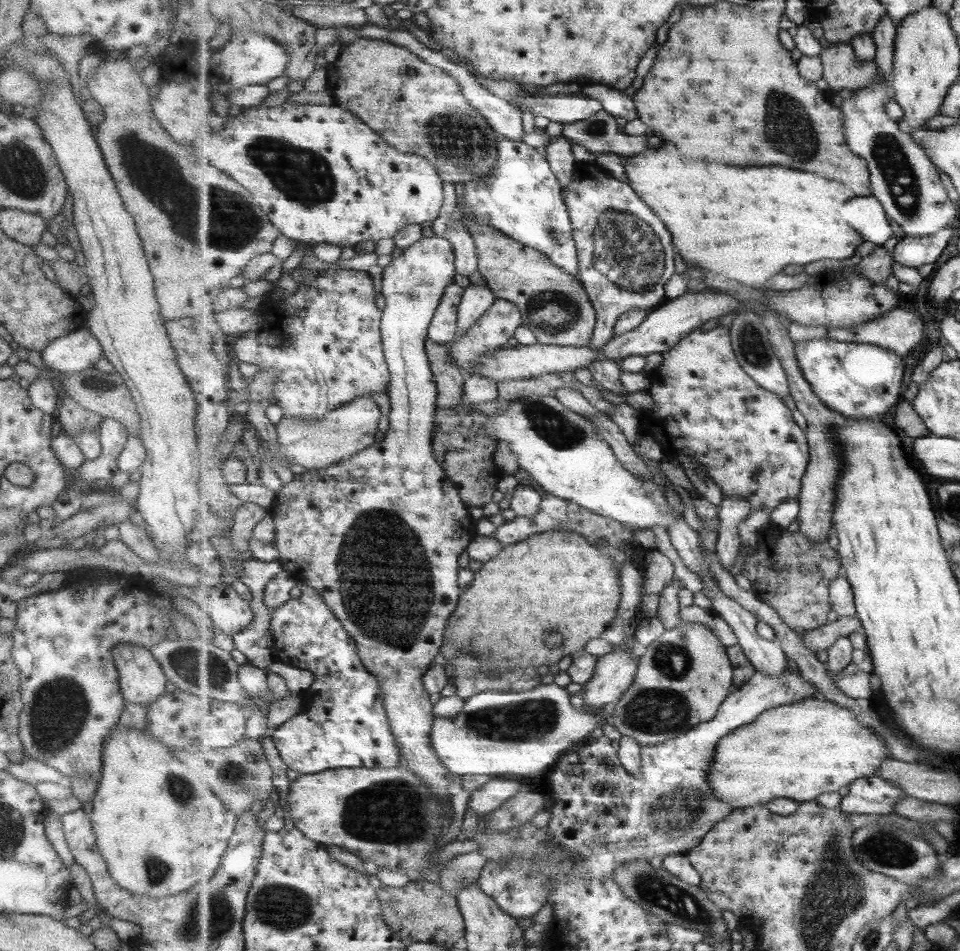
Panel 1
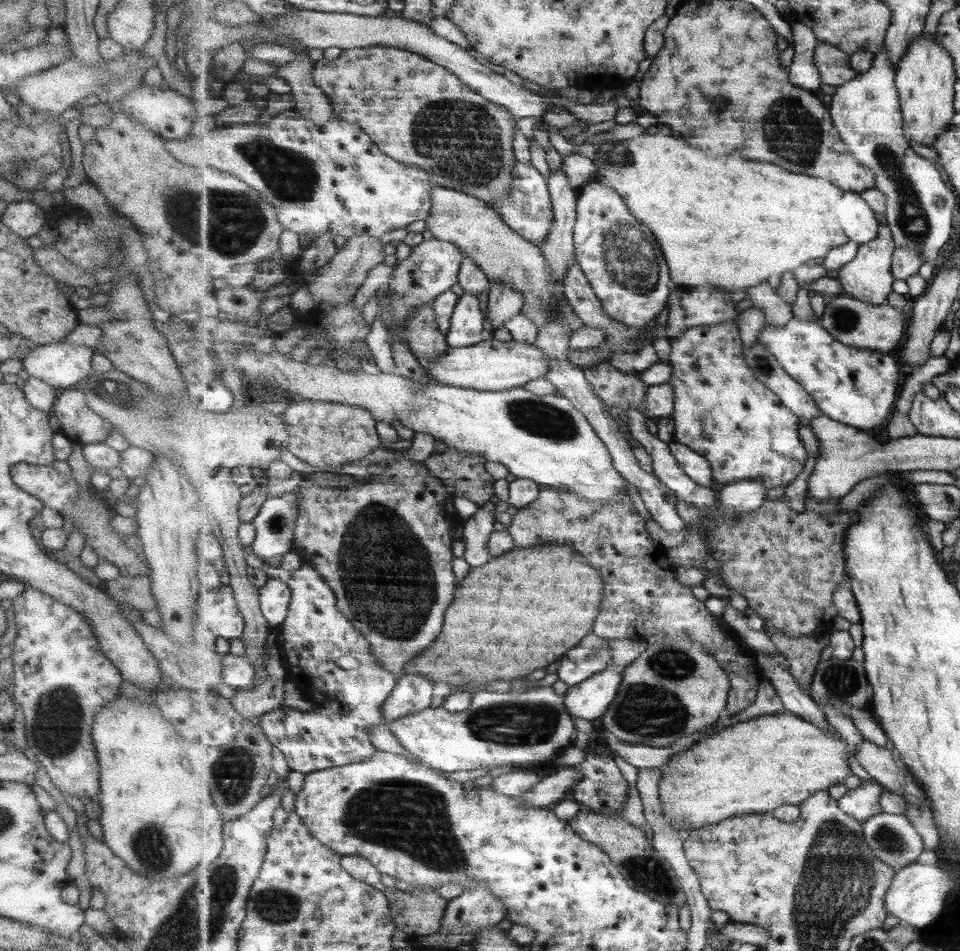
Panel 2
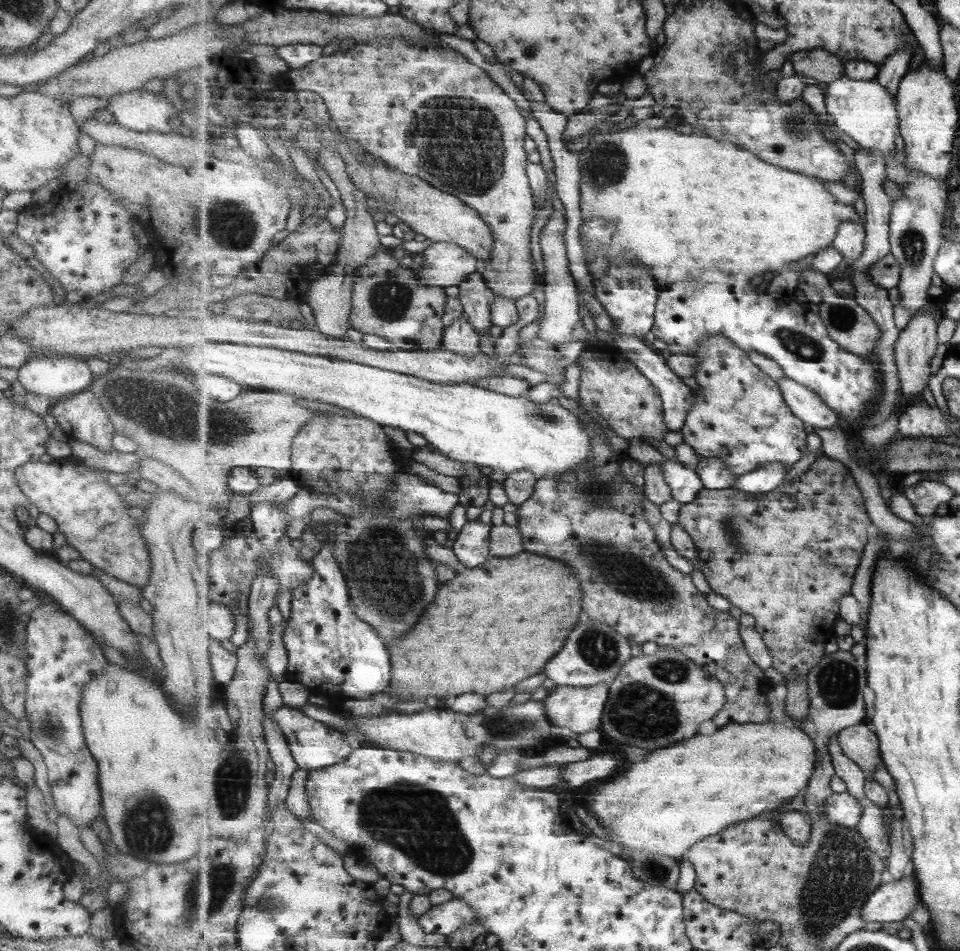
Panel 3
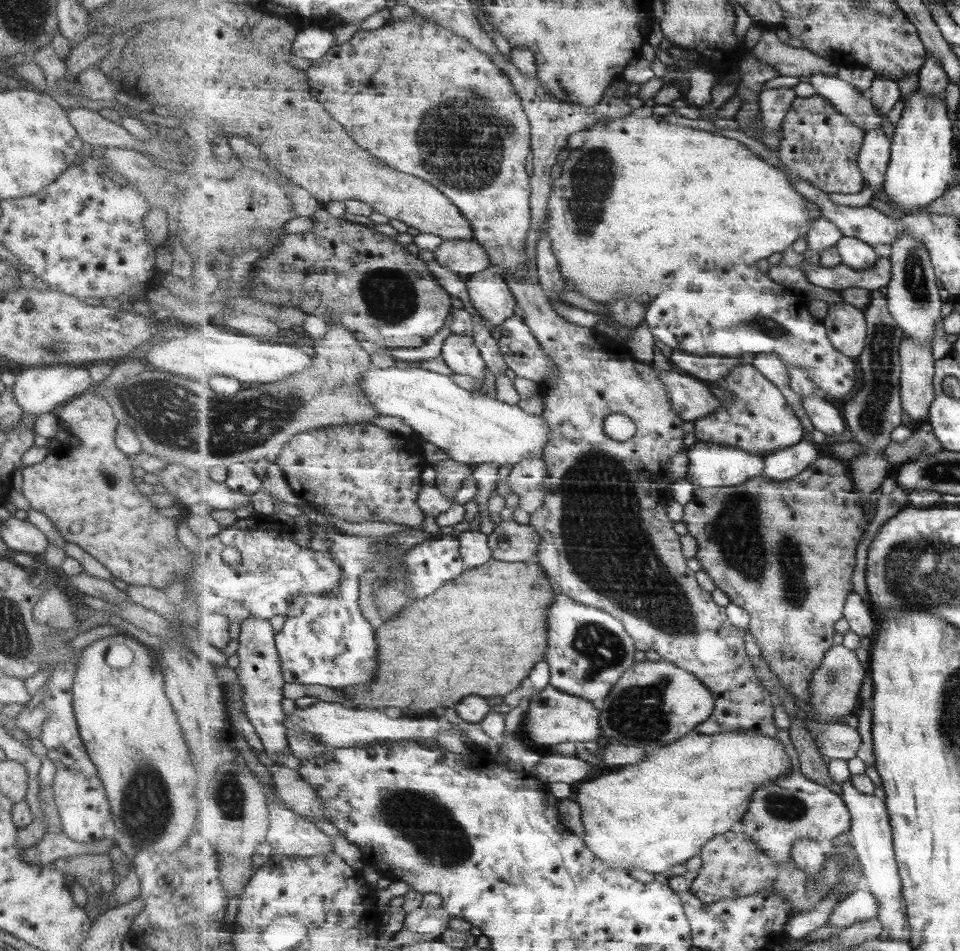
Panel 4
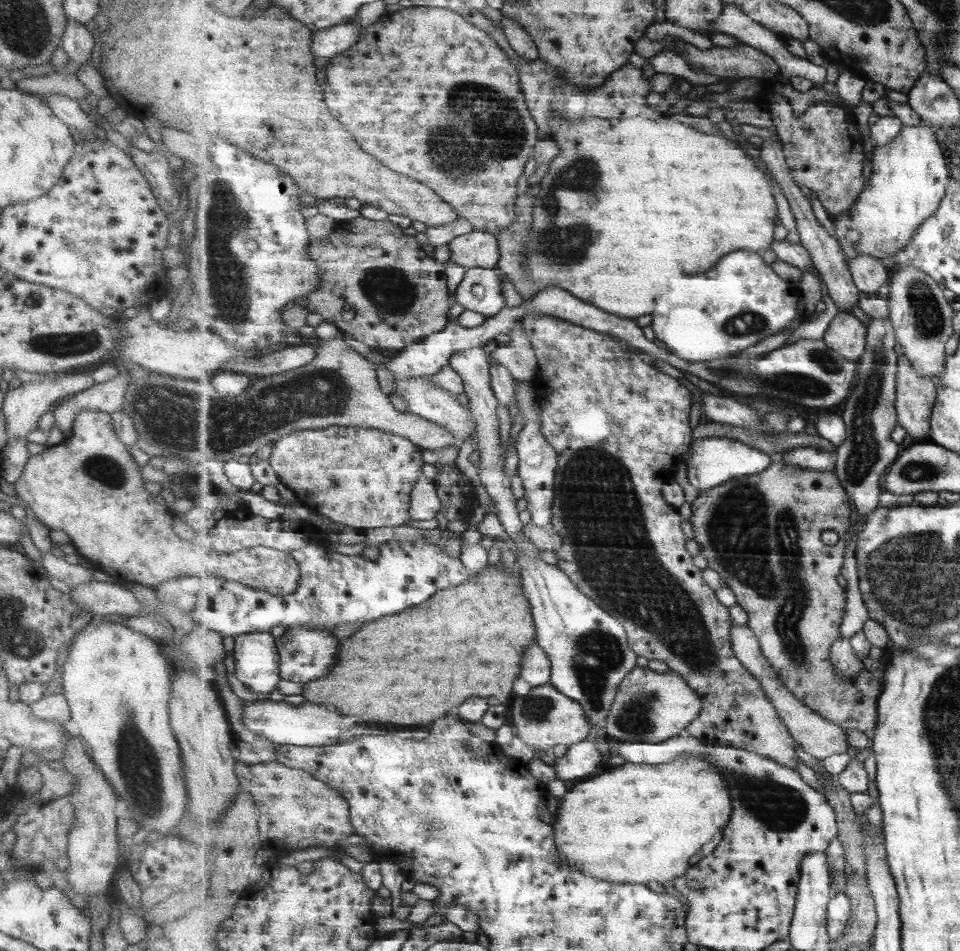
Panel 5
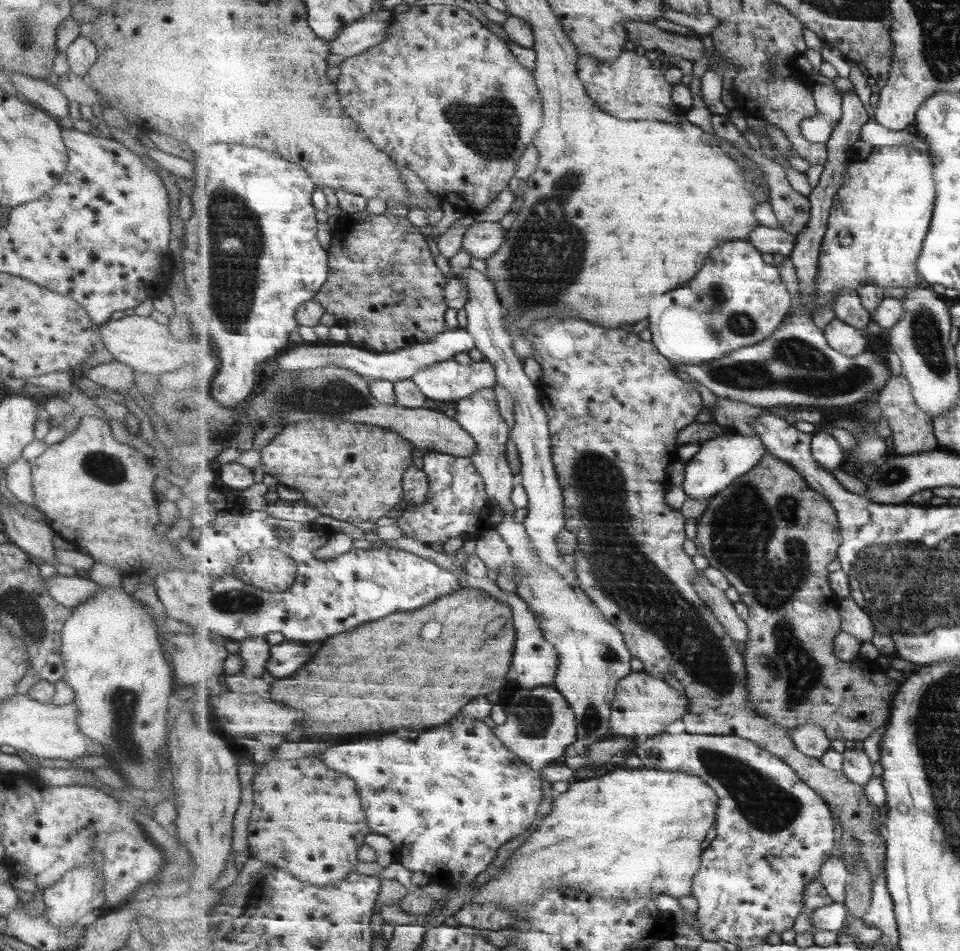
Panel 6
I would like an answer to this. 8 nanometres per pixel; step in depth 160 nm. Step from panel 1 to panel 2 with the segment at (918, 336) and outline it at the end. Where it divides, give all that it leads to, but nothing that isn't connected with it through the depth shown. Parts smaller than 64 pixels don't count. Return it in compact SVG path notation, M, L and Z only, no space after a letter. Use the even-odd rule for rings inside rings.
M847 294L837 297L826 297L824 314L819 320L837 340L843 344L869 349L877 352L897 352L903 338L906 338L905 320L901 312L897 312L893 306L880 304L875 306L870 302L863 302Z

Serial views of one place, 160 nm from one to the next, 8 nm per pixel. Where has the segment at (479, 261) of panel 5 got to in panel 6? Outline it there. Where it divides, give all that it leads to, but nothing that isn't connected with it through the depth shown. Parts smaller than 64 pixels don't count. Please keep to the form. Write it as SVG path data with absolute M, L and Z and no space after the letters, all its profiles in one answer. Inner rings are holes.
M476 222L463 236L462 248L472 259L489 260L507 240L506 230L500 222Z

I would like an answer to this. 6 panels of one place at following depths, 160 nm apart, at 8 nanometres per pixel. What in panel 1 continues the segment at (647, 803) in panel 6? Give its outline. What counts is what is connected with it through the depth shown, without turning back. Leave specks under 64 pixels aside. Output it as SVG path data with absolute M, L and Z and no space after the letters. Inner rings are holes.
M823 698L803 699L801 702L795 702L793 704L787 704L779 708L765 711L758 717L758 720L755 720L753 724L747 724L747 726L737 728L735 732L731 735L725 736L725 738L719 742L714 756L714 764L711 763L711 768L708 772L708 783L713 789L715 797L717 797L719 801L736 809L766 806L767 803L771 803L771 801L783 798L798 801L800 804L803 802L811 802L819 799L819 796L822 796L823 794L837 792L837 790L841 790L841 788L853 784L856 780L877 775L877 769L881 764L881 761L890 756L885 741L877 736L875 732L869 730L869 728L861 726L863 723L859 723L857 717L850 710Z

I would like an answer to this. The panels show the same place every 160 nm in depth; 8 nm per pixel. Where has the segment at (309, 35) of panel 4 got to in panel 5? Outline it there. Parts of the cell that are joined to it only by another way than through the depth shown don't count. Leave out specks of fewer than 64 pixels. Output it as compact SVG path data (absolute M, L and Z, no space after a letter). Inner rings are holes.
M347 22L314 33L314 53L331 60L353 48L362 36L365 28L356 26L354 22Z

